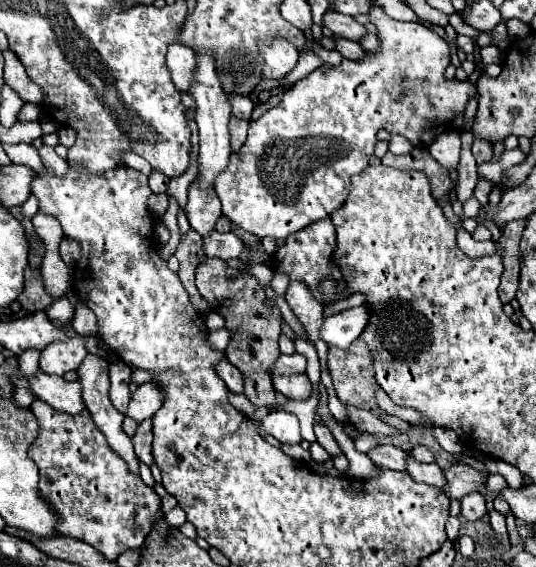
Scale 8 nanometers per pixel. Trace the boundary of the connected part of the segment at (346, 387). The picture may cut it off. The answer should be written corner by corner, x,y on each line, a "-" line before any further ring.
356,339
350,349
330,347
328,369
334,381
336,395
342,403
352,403
378,415
378,407
374,401
374,385
370,385
370,381
374,379
372,357
362,339

